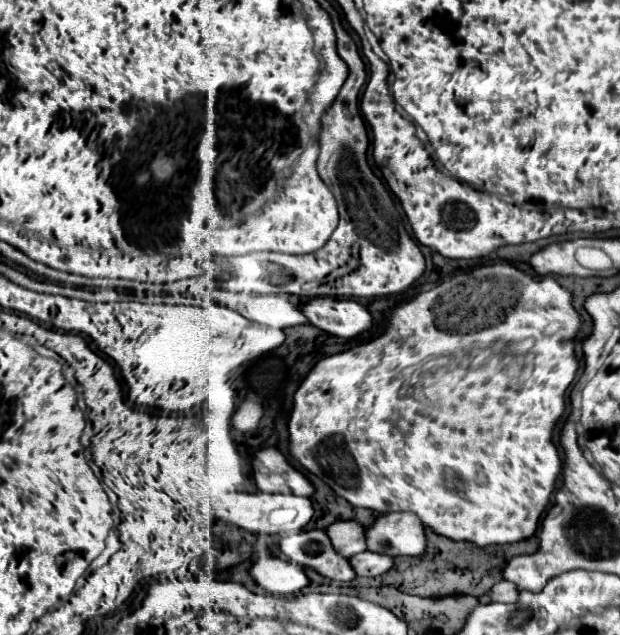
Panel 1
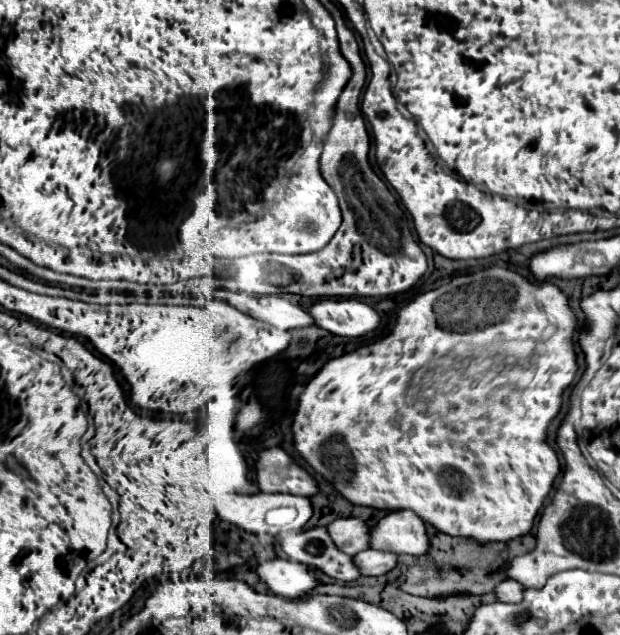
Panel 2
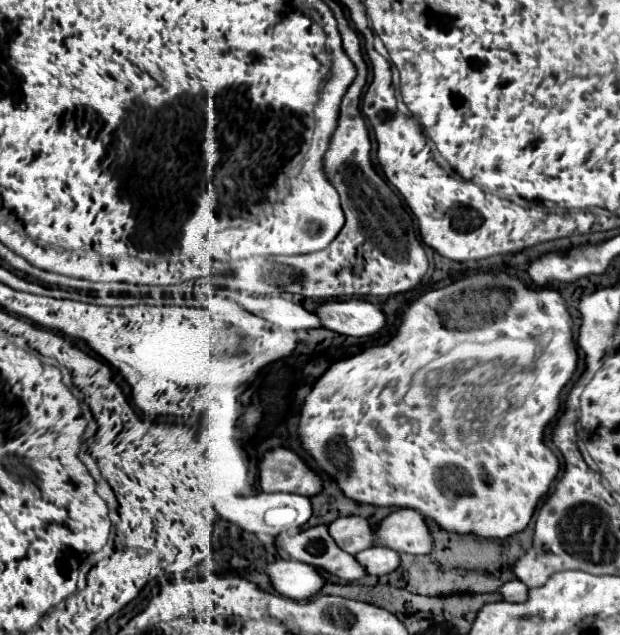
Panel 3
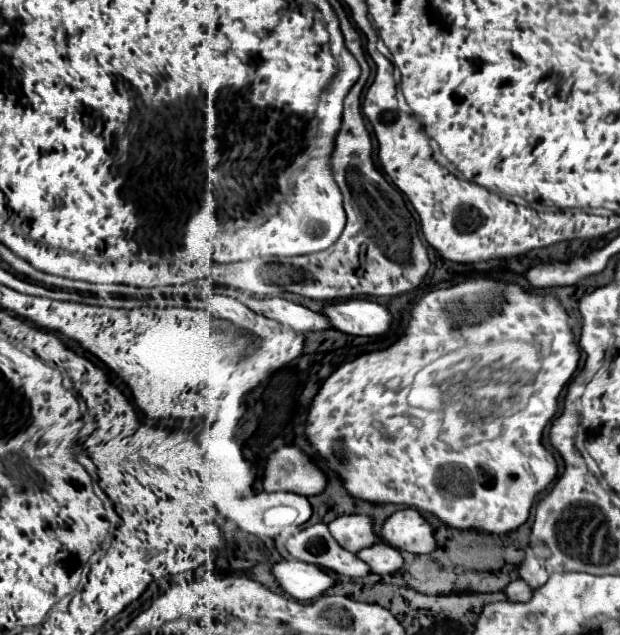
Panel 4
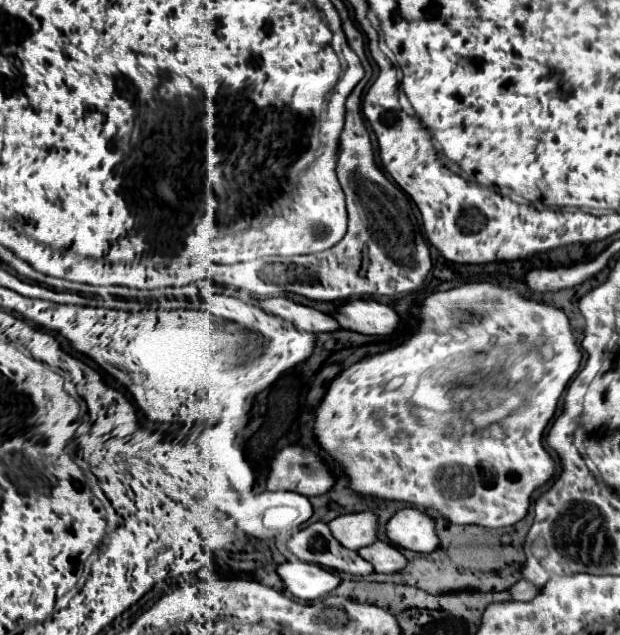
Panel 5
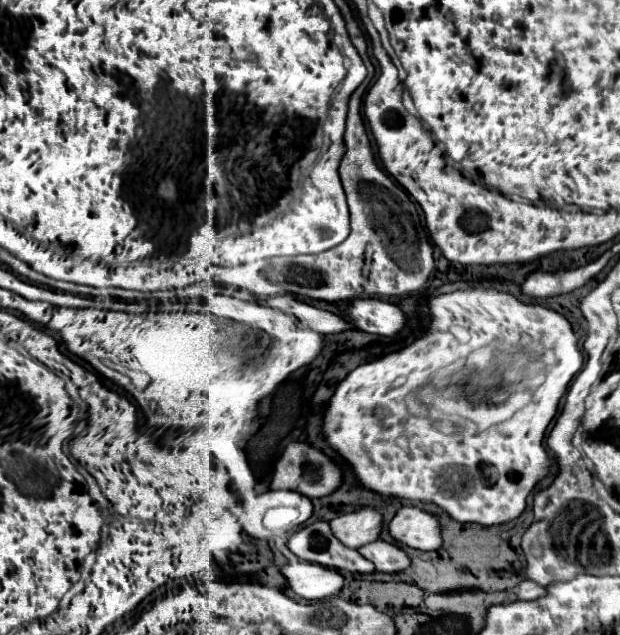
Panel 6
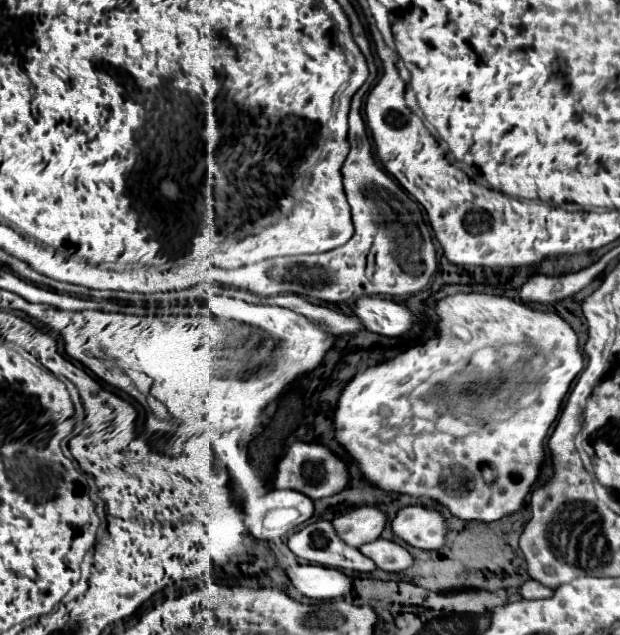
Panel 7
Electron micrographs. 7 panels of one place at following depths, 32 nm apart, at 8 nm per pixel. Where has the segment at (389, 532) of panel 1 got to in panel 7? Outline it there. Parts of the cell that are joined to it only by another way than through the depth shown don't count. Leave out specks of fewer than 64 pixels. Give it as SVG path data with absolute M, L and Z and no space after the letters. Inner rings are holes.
M406 506L392 520L392 532L422 550L438 550L448 536L448 522L432 506Z

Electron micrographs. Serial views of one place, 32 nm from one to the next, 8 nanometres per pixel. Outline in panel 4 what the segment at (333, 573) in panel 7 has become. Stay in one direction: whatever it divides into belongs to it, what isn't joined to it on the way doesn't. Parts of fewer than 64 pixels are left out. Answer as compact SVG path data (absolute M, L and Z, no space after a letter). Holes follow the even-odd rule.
M284 560L272 568L282 590L298 600L316 600L336 584L328 572L300 560Z

